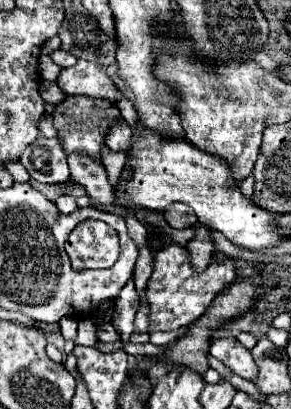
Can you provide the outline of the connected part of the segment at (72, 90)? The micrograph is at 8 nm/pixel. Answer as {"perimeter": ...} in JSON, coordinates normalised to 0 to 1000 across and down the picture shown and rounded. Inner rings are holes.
{"perimeter":[[[271,144],[251,164],[216,169],[196,203],[230,232],[299,232],[381,252],[402,252],[423,237],[395,198],[333,154],[292,144]]]}

